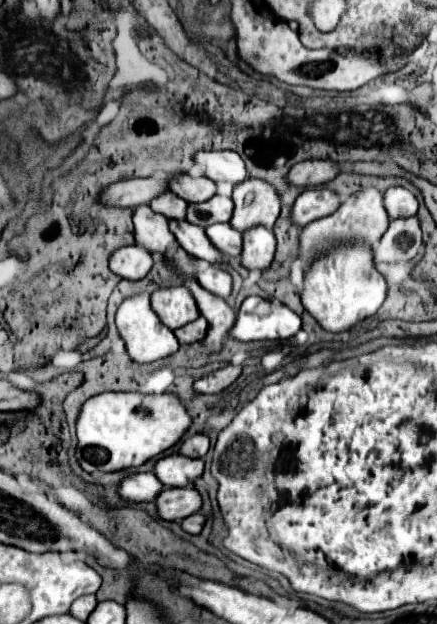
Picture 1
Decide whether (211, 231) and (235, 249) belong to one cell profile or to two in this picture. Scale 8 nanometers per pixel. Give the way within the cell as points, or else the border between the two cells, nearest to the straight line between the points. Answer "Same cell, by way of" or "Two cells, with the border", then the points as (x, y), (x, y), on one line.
Same cell, by way of (232, 250)

